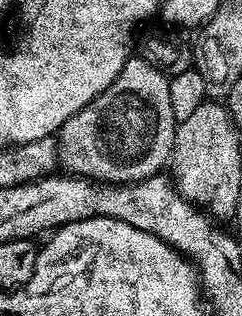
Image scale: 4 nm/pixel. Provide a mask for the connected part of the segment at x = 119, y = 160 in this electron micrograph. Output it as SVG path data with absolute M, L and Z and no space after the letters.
M138 55L128 57L125 67L121 67L121 75L117 75L117 79L113 79L113 83L105 87L105 91L98 93L89 104L81 107L81 111L77 111L59 128L59 165L72 175L89 177L93 181L112 185L128 185L131 181L162 174L171 159L177 124L169 87L168 74L153 67L153 63L145 63L145 59Z

